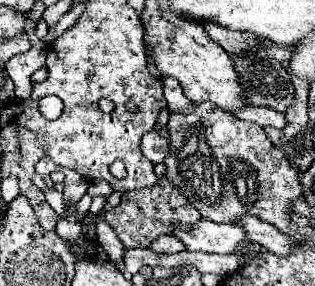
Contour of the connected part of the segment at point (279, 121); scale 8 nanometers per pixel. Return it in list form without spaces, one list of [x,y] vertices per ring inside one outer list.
[[[245,106],[243,110],[239,110],[239,114],[235,114],[237,118],[241,120],[249,120],[249,122],[255,122],[259,126],[273,126],[273,128],[279,128],[283,130],[287,126],[287,118],[285,114],[281,112],[275,112],[267,106]]]

